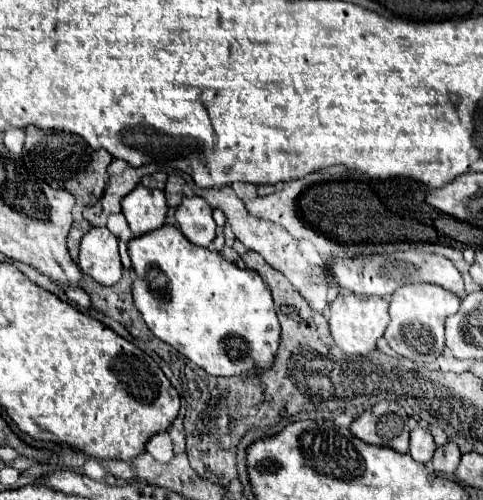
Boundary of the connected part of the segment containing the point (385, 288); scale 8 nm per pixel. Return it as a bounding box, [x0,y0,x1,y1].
[332,249,466,299]

